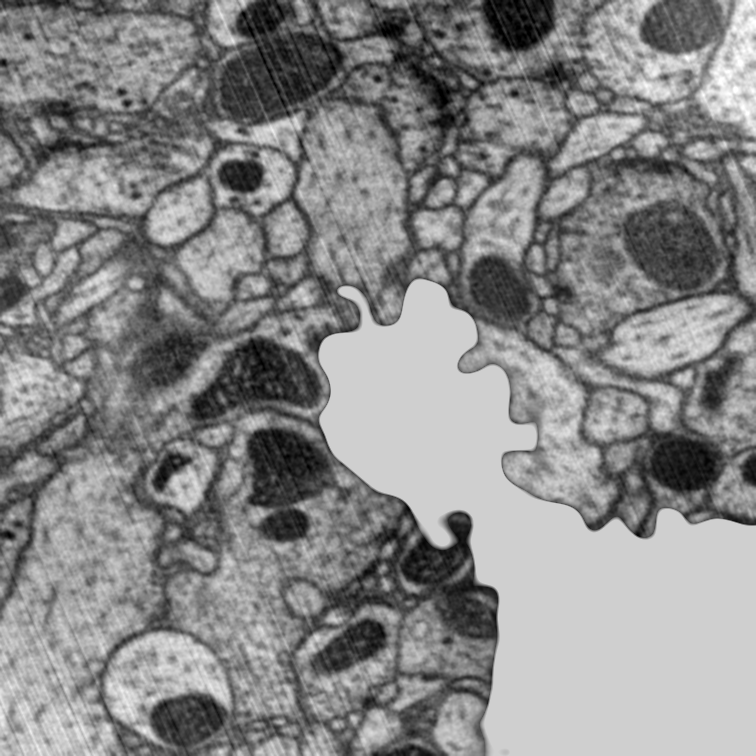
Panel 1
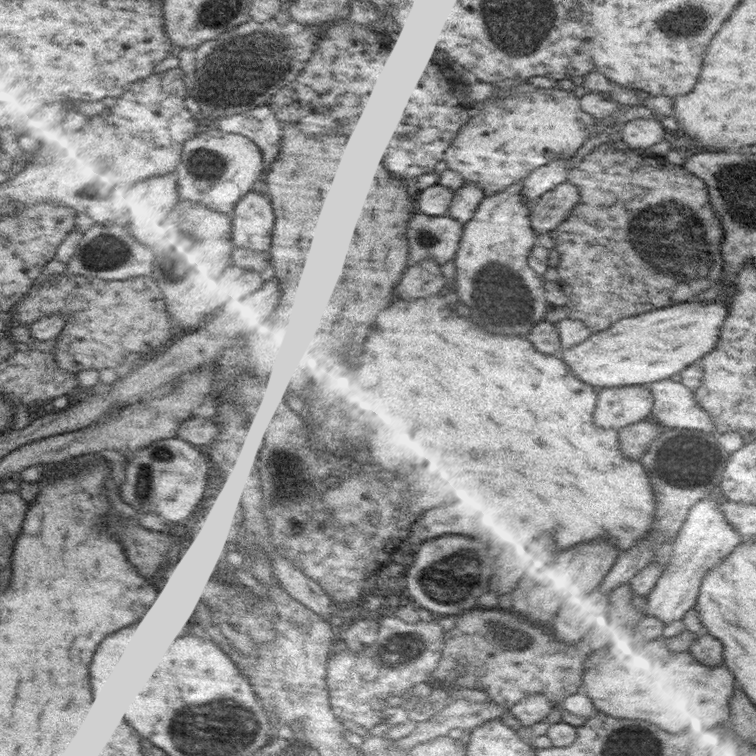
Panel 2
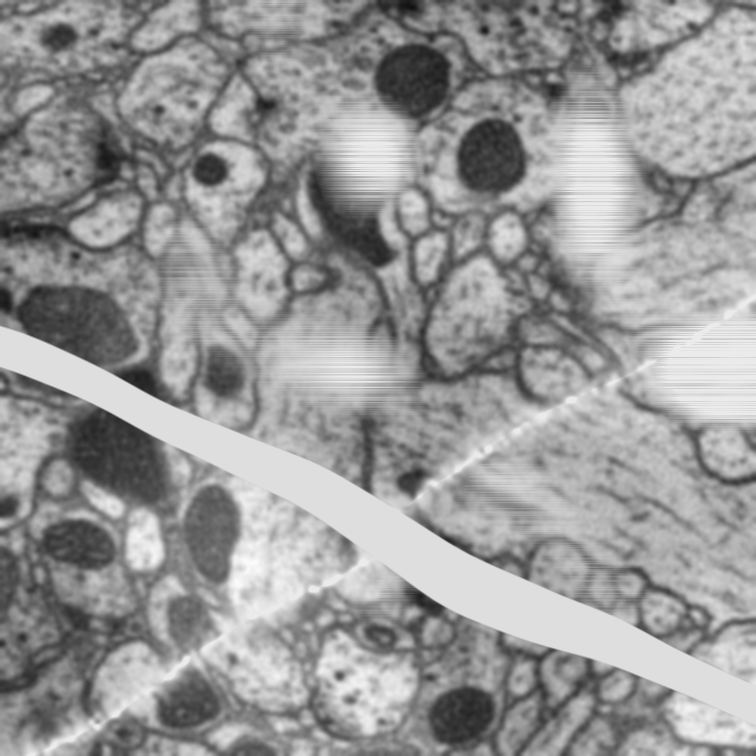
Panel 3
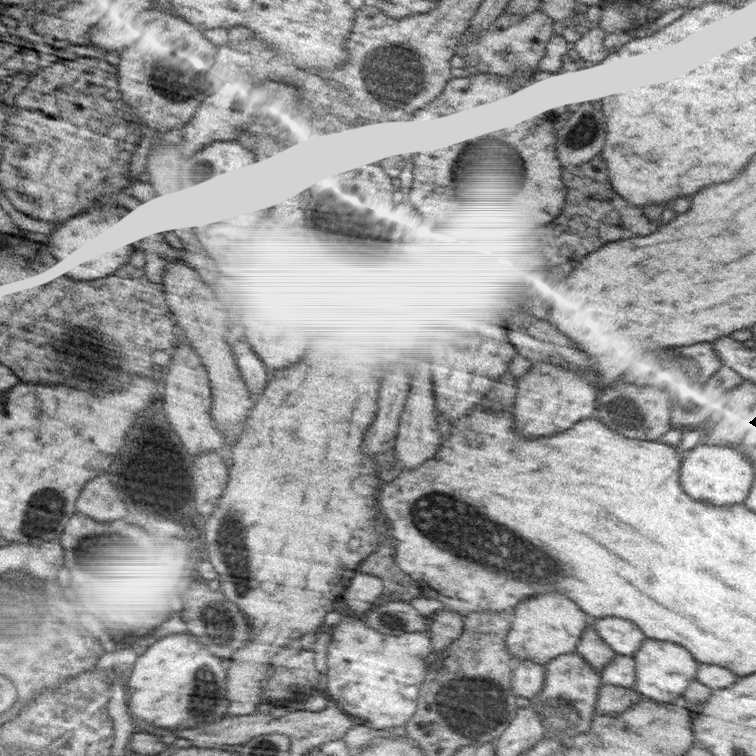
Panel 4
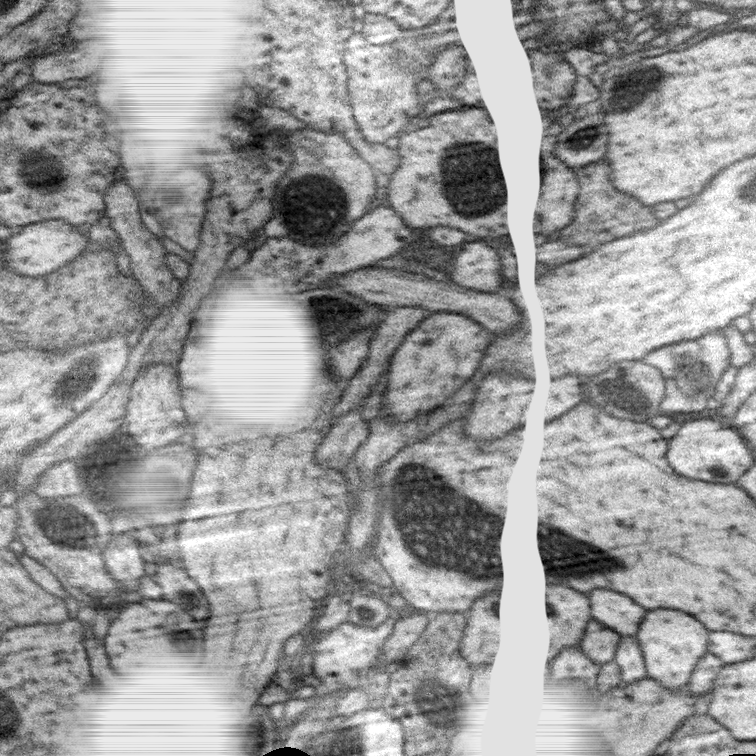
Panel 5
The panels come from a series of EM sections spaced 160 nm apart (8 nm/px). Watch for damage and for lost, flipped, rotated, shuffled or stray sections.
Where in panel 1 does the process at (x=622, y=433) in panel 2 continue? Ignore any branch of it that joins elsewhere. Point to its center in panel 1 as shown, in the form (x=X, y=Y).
(x=619, y=458)

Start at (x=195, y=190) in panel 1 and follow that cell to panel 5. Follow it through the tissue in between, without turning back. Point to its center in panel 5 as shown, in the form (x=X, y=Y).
(x=44, y=247)

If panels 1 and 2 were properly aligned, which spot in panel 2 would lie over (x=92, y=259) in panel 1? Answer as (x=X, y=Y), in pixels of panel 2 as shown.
(x=89, y=260)

